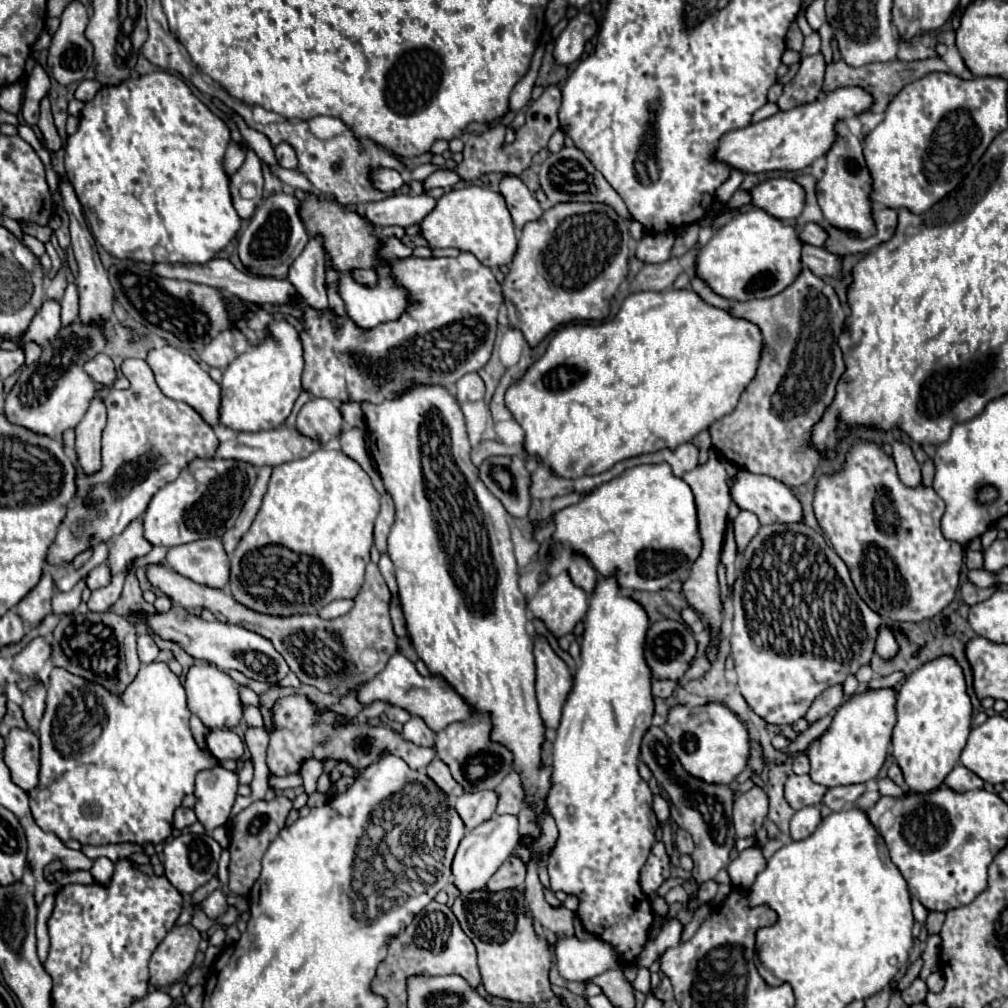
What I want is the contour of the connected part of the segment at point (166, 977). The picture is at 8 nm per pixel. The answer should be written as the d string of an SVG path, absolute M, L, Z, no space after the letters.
M191 924L175 926L151 956L151 986L167 988L173 982L183 980L195 960L199 940L201 936Z

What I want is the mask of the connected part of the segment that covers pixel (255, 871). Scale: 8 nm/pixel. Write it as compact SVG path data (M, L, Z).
M275 796L269 802L267 800L255 800L249 808L239 812L231 820L231 824L229 824L231 862L229 862L229 882L227 882L231 892L243 896L251 890L253 882L259 878L259 872L261 872L261 858L263 858L265 850L269 848L269 844L273 842L273 838L285 826L285 820L287 820L287 814L291 812L291 808L293 808L293 802L289 798Z

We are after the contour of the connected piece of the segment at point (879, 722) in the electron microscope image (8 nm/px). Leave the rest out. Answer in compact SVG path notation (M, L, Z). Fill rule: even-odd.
M867 688L863 692L847 696L845 702L835 708L831 726L807 750L807 758L811 762L811 780L833 788L877 778L891 744L893 726L897 722L895 700L897 698L893 688Z

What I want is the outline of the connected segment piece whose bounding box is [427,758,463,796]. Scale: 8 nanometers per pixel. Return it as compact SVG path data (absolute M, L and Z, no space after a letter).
M433 758L433 762L427 766L427 774L435 780L437 786L441 786L441 790L445 790L447 796L459 796L463 792L461 784L451 776L449 766L441 758Z

